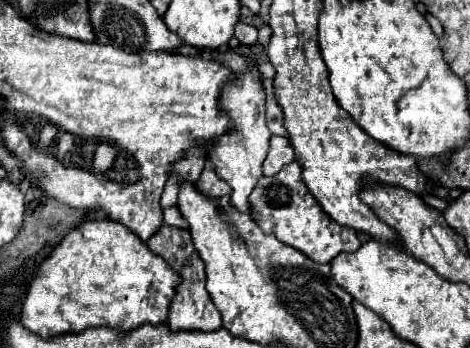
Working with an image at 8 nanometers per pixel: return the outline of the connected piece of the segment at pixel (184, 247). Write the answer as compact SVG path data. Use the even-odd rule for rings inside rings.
M162 226L146 244L154 254L162 256L178 276L182 276L182 284L178 286L176 296L170 304L170 318L168 318L170 330L174 330L174 332L176 330L202 330L202 332L208 332L208 330L222 328L222 318L218 316L218 310L214 308L206 288L204 288L206 286L206 272L204 272L202 258L198 256L198 252L194 248L190 232L182 230L182 228L176 228L176 226ZM166 240L172 240L172 244L166 246Z

